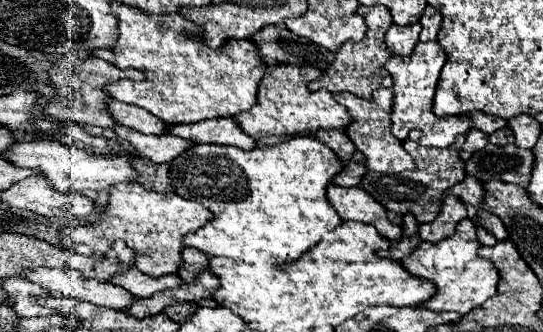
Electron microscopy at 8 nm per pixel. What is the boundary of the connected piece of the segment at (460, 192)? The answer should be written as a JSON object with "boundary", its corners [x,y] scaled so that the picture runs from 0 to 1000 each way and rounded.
{"boundary":[[[862,527],[855,545],[847,545],[843,557],[836,557],[836,569],[829,569],[829,581],[836,581],[840,593],[847,593],[862,617],[862,654],[869,666],[877,666],[873,636],[880,636],[888,623],[888,605],[895,593],[891,551],[880,545],[877,533],[866,533]]]}

